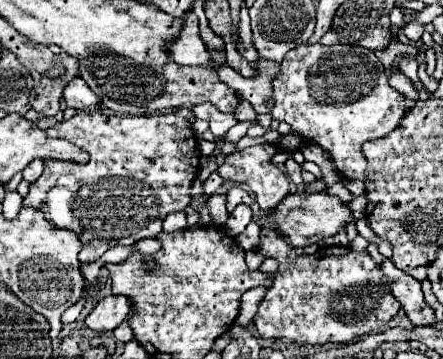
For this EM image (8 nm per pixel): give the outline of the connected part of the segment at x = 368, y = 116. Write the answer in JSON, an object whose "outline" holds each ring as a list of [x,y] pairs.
{"outline":[[[298,44],[292,48],[280,64],[278,76],[272,80],[274,86],[274,108],[272,116],[294,126],[294,130],[304,136],[308,142],[320,144],[326,152],[332,154],[332,160],[340,174],[350,180],[366,180],[368,160],[362,154],[362,144],[366,140],[382,138],[396,129],[406,112],[404,96],[390,88],[384,64],[380,58],[368,50],[352,50],[348,46],[322,46],[322,44]]]}

